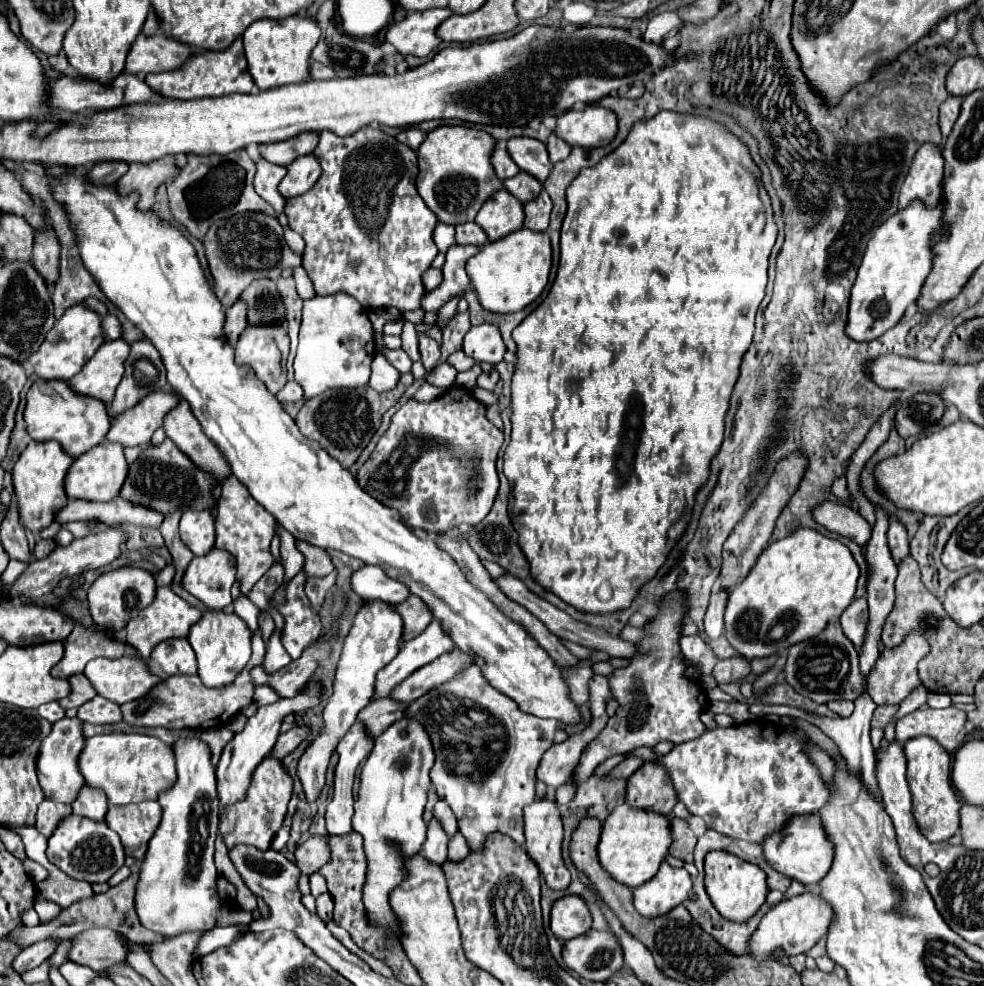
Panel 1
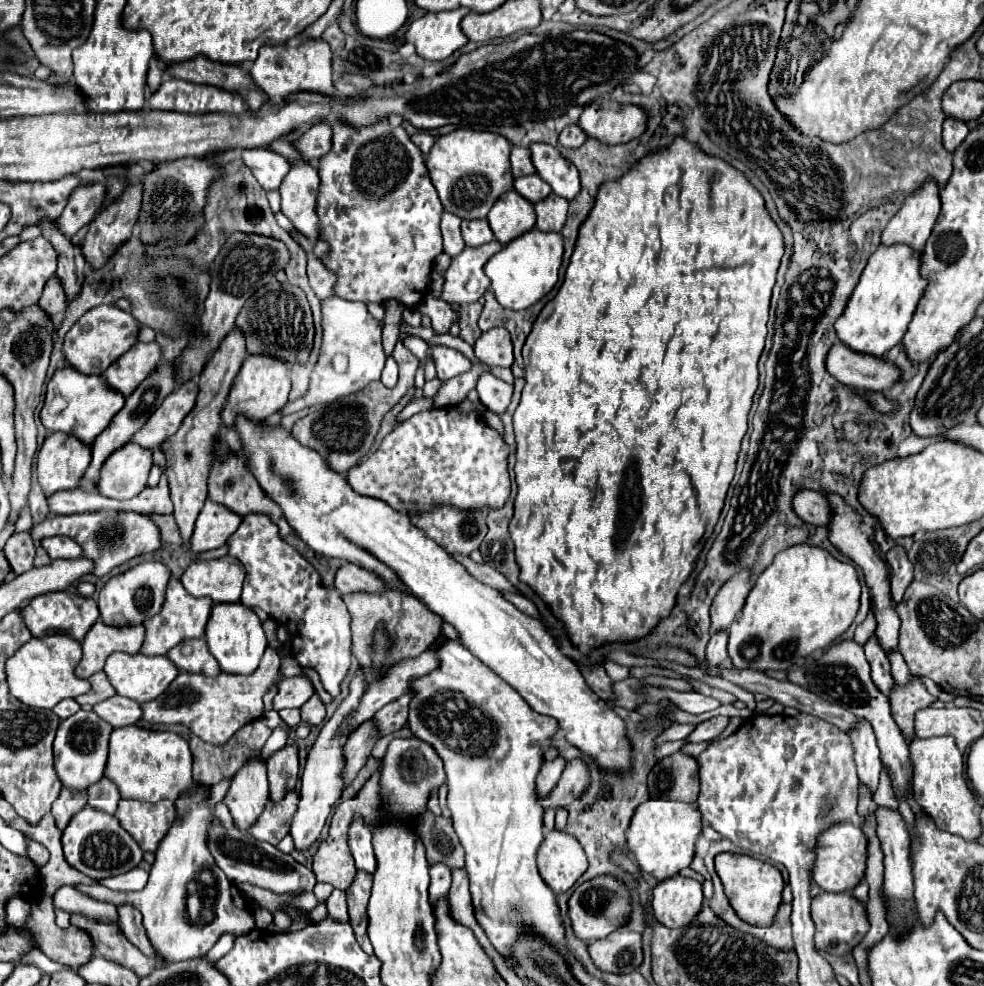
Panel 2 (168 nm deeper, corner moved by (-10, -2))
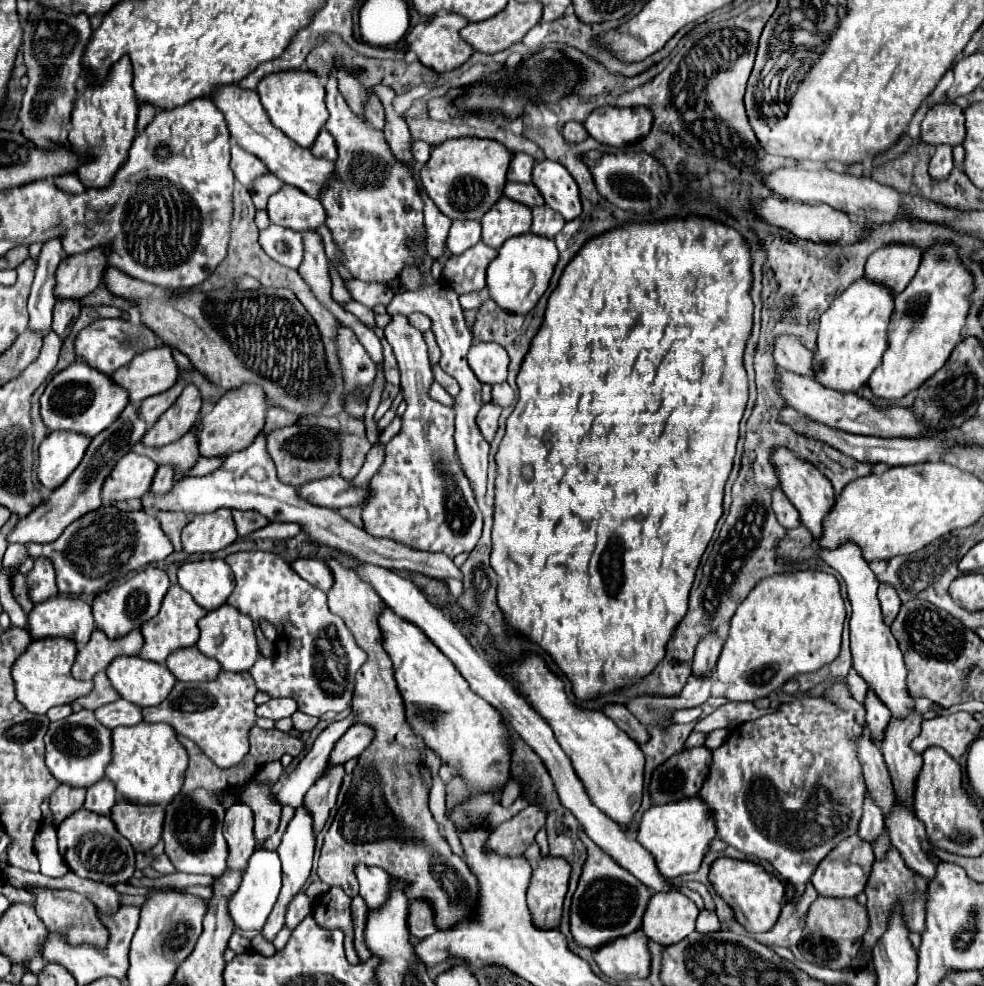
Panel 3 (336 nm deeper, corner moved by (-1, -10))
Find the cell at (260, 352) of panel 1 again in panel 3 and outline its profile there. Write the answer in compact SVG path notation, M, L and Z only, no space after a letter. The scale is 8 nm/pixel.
M246 384L234 392L222 394L222 398L202 416L200 426L196 428L198 454L204 458L226 458L234 452L248 448L264 426L266 410L268 410L266 396L262 388L254 384Z

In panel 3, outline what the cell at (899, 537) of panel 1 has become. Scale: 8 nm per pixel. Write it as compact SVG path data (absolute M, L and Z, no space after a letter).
M880 584L878 588L878 600L882 606L882 616L884 616L884 624L890 626L892 620L896 618L898 610L900 610L900 600L894 588L890 588L890 584Z

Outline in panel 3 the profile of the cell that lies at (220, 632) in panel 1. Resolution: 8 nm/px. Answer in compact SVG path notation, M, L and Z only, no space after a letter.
M222 604L220 608L208 612L202 620L200 620L200 640L198 640L198 650L220 662L222 670L228 672L246 672L254 666L254 662L258 660L258 646L256 646L256 626L252 622L250 616L242 614L240 610L234 610L230 604Z

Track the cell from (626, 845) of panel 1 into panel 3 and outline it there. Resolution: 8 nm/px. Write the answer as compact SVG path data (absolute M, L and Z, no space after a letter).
M698 796L690 800L672 802L666 806L652 806L644 812L642 822L638 826L638 842L648 848L656 856L658 870L666 878L678 878L688 872L696 872L708 852L710 842L716 838L716 820L710 808L698 800Z

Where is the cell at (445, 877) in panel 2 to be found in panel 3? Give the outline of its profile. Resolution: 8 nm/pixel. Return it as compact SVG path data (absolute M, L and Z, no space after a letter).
M414 900L408 906L408 930L420 940L436 932L434 920L430 920L430 908L426 908L426 904L418 904L418 900Z

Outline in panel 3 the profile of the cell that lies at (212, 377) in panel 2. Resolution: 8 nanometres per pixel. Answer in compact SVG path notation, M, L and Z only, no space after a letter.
M188 432L186 436L178 438L176 442L170 442L160 448L148 448L142 442L136 442L132 446L132 452L148 456L156 460L160 466L162 464L174 464L176 468L176 478L184 478L184 472L192 468L198 460L198 452L194 452L194 432Z

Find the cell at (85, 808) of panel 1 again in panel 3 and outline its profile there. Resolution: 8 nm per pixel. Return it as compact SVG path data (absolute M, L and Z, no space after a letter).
M102 778L98 784L90 786L86 792L86 808L98 814L110 814L112 806L116 804L116 788L112 780Z

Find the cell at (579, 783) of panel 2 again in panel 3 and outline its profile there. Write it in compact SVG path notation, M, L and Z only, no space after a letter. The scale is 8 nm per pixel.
M524 808L512 820L502 822L486 840L486 848L498 856L522 856L534 844L534 836L544 828L546 814L540 808Z

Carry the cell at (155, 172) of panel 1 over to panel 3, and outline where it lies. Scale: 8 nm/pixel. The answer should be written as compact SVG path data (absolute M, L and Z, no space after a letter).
M100 248L86 254L66 256L56 270L56 300L82 300L88 296L102 282L106 266L106 254Z

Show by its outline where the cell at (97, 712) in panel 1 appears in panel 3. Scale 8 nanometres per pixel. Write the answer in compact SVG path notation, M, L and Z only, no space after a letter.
M120 698L116 702L110 702L96 710L96 718L110 730L118 726L134 726L142 722L142 708Z

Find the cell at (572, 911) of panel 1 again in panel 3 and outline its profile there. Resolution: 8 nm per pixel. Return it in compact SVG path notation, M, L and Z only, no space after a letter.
M580 830L580 840L588 850L588 858L584 862L578 888L572 898L570 908L570 930L574 942L588 948L600 948L606 942L628 936L642 926L644 910L652 898L650 888L646 888L640 880L636 880L630 872L626 872L620 864L616 864L606 852L602 852L584 830Z

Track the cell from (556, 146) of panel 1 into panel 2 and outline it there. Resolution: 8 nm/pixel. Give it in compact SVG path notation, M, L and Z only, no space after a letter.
M577 124L563 128L563 132L559 134L559 146L563 148L579 148L585 140L587 136L583 136L583 130L577 128Z

